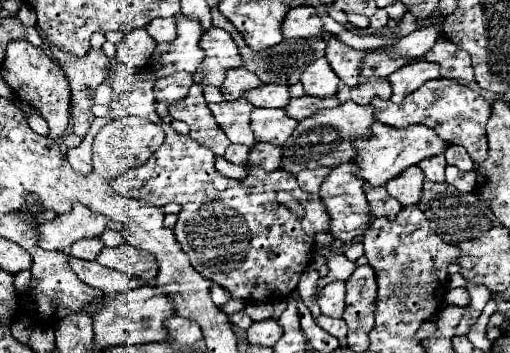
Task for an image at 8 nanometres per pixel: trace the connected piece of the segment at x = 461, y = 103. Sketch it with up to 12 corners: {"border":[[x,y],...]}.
{"border":[[457,80],[425,82],[403,102],[373,98],[379,122],[425,124],[487,158],[491,104]]}

